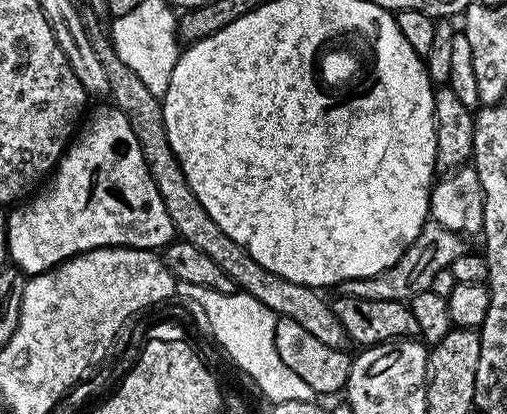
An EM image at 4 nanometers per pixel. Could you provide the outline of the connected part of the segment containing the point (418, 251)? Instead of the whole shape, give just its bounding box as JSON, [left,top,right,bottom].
[341,219,467,304]

